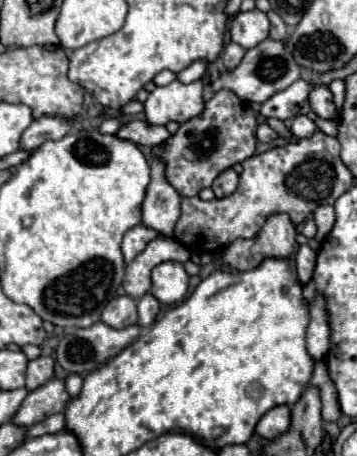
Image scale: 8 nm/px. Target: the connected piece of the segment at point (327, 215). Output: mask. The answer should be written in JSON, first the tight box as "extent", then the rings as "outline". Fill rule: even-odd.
{"extent":[314,205,336,241],"outline":[[[324,205],[324,207],[318,207],[316,211],[314,211],[314,221],[316,221],[316,227],[318,227],[318,231],[316,231],[316,241],[322,241],[328,233],[330,233],[330,229],[332,229],[332,225],[334,225],[334,217],[336,217],[336,213],[334,213],[334,209],[330,207],[330,205]]]}

